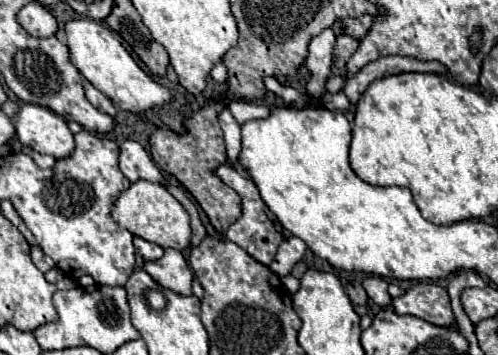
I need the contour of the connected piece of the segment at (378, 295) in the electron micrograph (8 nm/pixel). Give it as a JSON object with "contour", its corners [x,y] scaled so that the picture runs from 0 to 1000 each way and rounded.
{"contour":[[[743,777],[743,783],[735,783],[727,800],[731,800],[731,817],[739,823],[743,845],[755,851],[759,862],[775,868],[775,862],[787,856],[787,834],[779,828],[779,794],[775,794],[771,783],[763,783],[763,777]]]}

